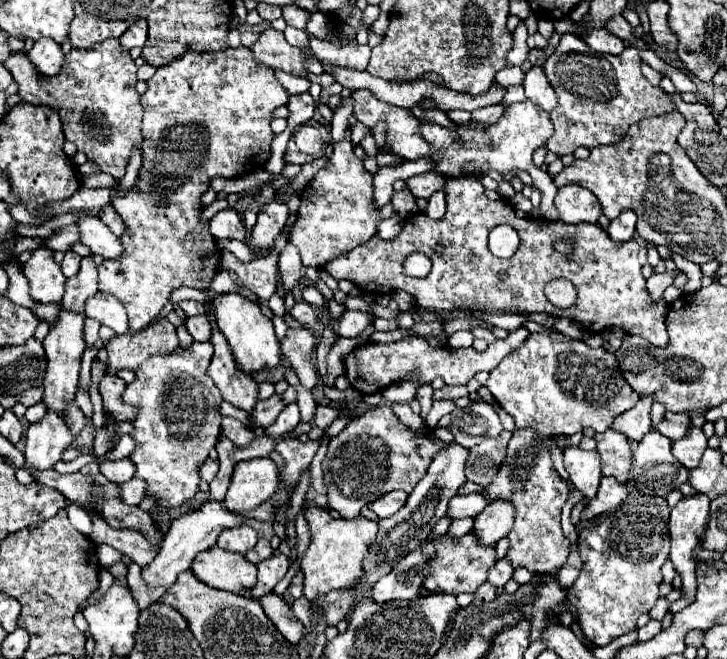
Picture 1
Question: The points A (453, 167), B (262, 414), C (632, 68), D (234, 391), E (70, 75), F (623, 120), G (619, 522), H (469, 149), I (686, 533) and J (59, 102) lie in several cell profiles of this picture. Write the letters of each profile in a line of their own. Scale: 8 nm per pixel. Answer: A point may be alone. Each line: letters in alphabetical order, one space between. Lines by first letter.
A H
B
C F
D
E J
G
I

